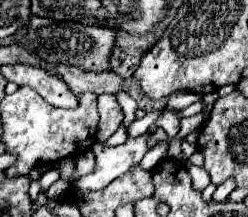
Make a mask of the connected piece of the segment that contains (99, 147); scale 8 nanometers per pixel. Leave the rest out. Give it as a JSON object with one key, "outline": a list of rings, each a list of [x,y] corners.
{"outline":[[[143,133],[135,139],[127,139],[117,147],[105,147],[103,143],[95,143],[93,147],[97,155],[97,165],[89,175],[75,181],[75,185],[79,185],[79,189],[91,189],[91,191],[107,187],[109,181],[125,175],[129,169],[140,163],[145,153],[151,149],[148,145],[151,137],[153,133]]]}

